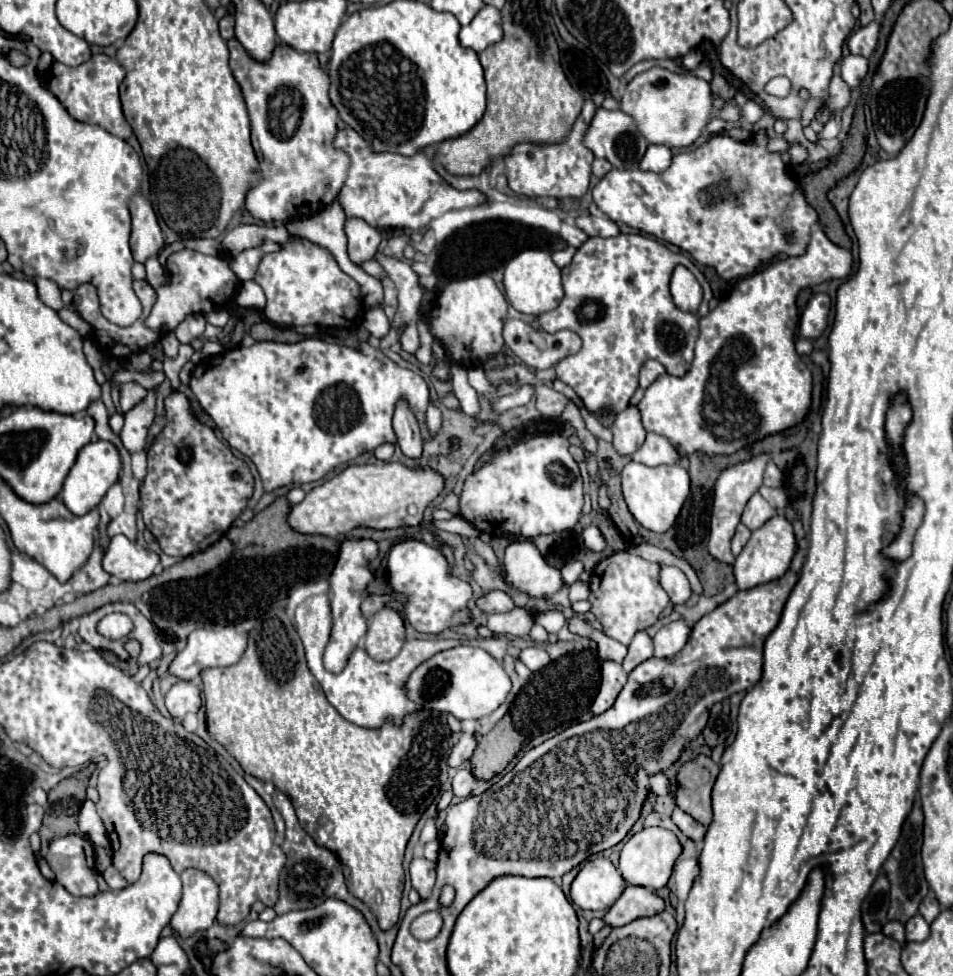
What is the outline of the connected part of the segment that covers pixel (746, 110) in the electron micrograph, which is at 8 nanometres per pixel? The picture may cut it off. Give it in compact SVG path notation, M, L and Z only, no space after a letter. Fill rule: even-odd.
M749 100L749 102L741 108L741 116L743 116L747 122L755 124L755 122L759 122L759 120L761 120L761 116L763 116L763 108L761 108L757 102Z

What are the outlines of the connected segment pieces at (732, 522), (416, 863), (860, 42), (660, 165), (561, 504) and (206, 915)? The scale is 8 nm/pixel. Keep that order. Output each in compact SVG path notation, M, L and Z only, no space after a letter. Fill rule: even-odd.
M761 454L761 456L751 458L749 462L731 466L731 468L723 470L719 480L715 482L715 500L713 500L713 514L711 514L711 538L709 538L707 548L709 548L709 554L719 562L725 562L725 564L735 562L735 556L731 554L731 538L735 534L739 520L741 520L741 512L743 512L747 500L761 486L761 478L763 478L763 470L765 470L767 460L769 460L769 456Z
M413 858L409 866L409 874L413 888L419 892L419 896L429 898L435 886L435 862L429 862L425 858Z
M873 20L871 24L867 26L861 26L857 32L851 34L849 38L849 50L851 54L861 54L865 58L869 58L877 46L877 38L879 38L879 30L881 30L881 24L877 20Z
M651 144L639 164L641 170L649 172L663 172L671 164L671 150L667 146L655 146Z
M537 434L511 450L499 450L489 464L465 480L459 514L491 536L521 534L533 538L571 530L583 508L583 478L561 434Z
M185 870L183 880L183 898L177 912L171 918L170 926L181 936L189 938L199 930L207 930L217 916L219 890L217 884L201 870Z

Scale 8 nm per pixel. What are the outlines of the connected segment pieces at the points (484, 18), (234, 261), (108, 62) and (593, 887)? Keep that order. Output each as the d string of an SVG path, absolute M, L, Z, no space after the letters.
M483 6L479 14L471 20L471 24L463 26L459 32L461 46L471 48L477 54L483 52L487 46L501 42L501 38L503 38L501 12L493 6Z
M265 242L265 244L259 246L259 248L243 250L241 254L237 254L237 256L231 258L231 270L237 274L237 278L239 278L241 282L251 280L251 278L255 276L255 272L257 272L257 264L259 264L261 256L267 254L267 252L271 252L271 250L277 250L277 248L279 248L279 244L275 244L275 242Z
M95 54L87 62L83 62L81 66L75 66L75 68L55 62L51 72L53 72L53 78L49 82L49 88L75 120L87 122L87 124L97 124L123 140L127 140L133 134L131 126L127 124L127 120L121 112L121 102L117 96L119 84L125 78L125 70L117 64L117 60L113 60L105 54Z
M609 858L589 860L571 884L571 900L583 910L609 910L625 882Z

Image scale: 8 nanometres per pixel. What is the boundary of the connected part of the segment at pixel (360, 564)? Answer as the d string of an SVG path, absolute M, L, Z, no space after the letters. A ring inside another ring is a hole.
M345 538L343 542L339 542L339 558L331 572L331 592L329 592L333 610L333 634L323 656L323 664L329 672L341 672L359 638L365 636L367 620L363 618L361 602L367 596L367 586L374 579L371 562L377 558L377 554L379 544L369 538Z

